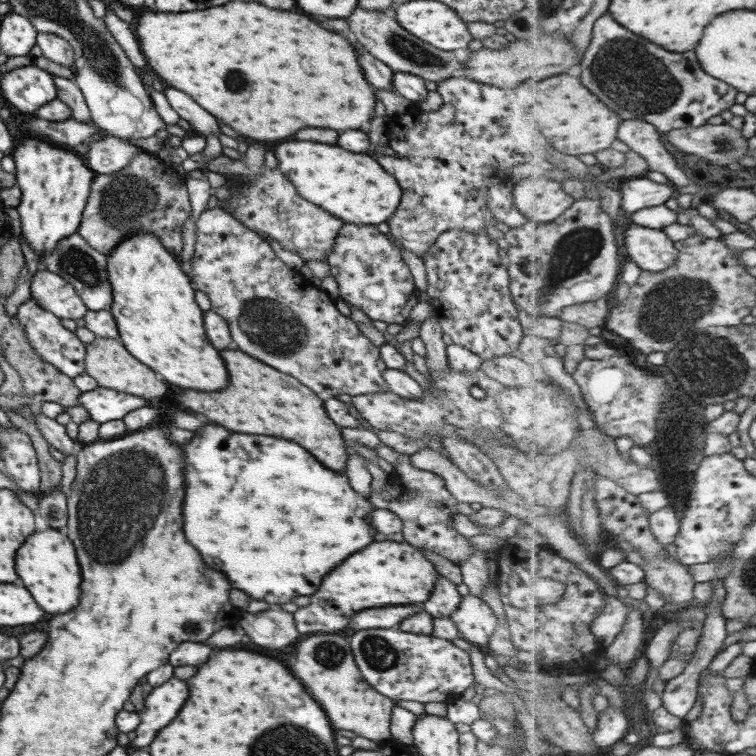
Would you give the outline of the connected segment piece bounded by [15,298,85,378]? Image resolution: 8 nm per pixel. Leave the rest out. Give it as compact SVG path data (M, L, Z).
M29 298L18 306L15 318L23 327L30 346L46 363L71 378L84 372L85 344L81 343L72 331L65 329L57 316L41 308L36 300Z

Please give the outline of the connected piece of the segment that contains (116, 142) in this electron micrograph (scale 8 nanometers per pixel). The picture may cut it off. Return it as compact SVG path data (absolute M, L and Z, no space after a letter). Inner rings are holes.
M105 136L88 144L88 150L81 155L84 163L95 174L111 174L125 168L129 161L143 150L128 141Z

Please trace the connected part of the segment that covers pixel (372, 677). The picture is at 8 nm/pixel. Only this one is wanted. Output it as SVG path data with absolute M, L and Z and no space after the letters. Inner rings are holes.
M397 626L355 631L349 638L349 648L361 676L379 694L391 700L444 702L461 694L473 681L468 654L451 641L433 635L401 632Z

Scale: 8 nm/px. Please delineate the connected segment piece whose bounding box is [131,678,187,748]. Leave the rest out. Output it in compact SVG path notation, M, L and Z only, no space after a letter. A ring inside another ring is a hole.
M169 678L165 684L153 688L143 704L143 710L139 712L139 726L135 728L135 738L131 746L143 748L153 740L153 734L161 730L165 724L169 724L177 710L181 708L181 702L187 698L187 684L175 678Z

